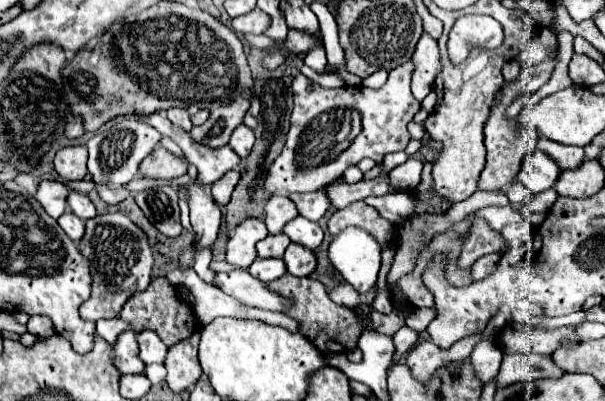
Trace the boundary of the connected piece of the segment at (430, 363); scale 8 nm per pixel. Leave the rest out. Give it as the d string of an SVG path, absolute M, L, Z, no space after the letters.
M473 334L473 336L467 336L467 338L459 340L459 342L455 342L448 350L437 348L431 340L421 340L409 352L406 364L417 382L429 384L429 380L435 376L435 372L443 364L469 358L473 346L479 340L481 340L481 334Z

